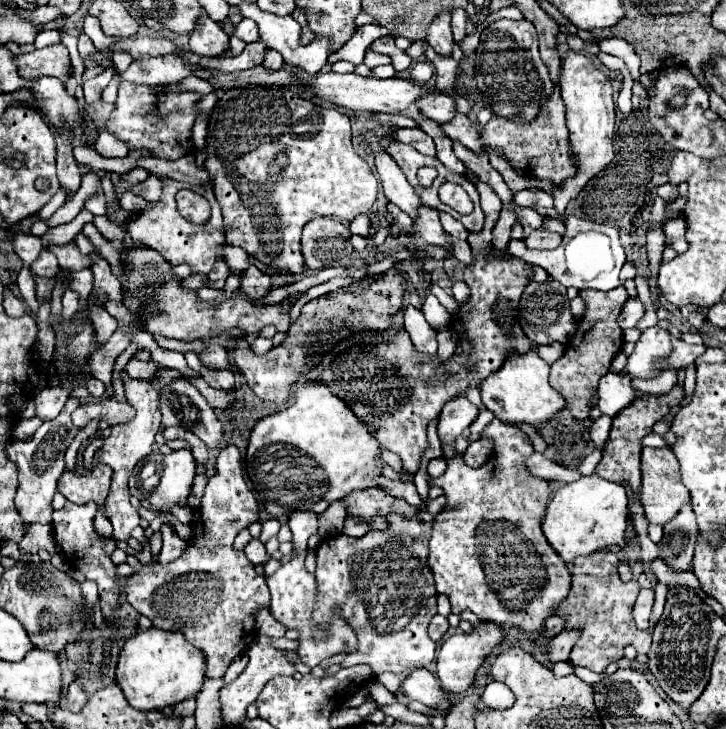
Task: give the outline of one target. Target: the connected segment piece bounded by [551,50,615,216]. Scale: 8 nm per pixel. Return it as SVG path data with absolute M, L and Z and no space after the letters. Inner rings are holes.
M567 50L567 56L561 58L561 74L559 74L559 88L561 98L567 108L567 128L571 134L571 152L575 156L579 172L567 180L563 186L553 186L553 198L555 198L555 210L559 216L565 214L565 206L571 198L579 194L579 190L597 174L601 172L615 154L613 148L613 134L615 134L615 104L611 98L611 82L607 76L603 76L601 70L595 68L593 60L585 54L579 54L575 50Z

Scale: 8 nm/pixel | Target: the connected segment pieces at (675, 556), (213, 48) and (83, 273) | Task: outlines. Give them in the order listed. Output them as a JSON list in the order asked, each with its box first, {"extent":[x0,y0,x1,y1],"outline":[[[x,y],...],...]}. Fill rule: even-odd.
[{"extent":[659,504,699,572],"outline":[[[691,504],[671,520],[671,524],[665,526],[663,540],[659,542],[661,548],[661,560],[681,572],[691,572],[693,570],[693,548],[695,540],[699,536],[699,528],[695,522],[695,514],[691,510]]]},{"extent":[189,16,229,58],"outline":[[[201,16],[189,36],[189,46],[199,56],[220,58],[229,48],[229,38],[225,32],[221,32],[217,22],[213,22],[209,16]]]},{"extent":[69,268,93,312],"outline":[[[89,268],[73,272],[69,288],[79,294],[79,312],[83,312],[87,308],[87,298],[89,298],[89,294],[93,290],[93,272]]]}]

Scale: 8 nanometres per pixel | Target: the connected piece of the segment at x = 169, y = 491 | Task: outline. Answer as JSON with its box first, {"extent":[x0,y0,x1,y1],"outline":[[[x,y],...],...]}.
{"extent":[129,450,195,508],"outline":[[[175,450],[169,456],[161,452],[153,452],[135,466],[129,480],[129,490],[135,498],[147,500],[151,506],[171,508],[171,506],[181,506],[181,502],[187,500],[193,478],[195,478],[195,460],[189,450]]]}

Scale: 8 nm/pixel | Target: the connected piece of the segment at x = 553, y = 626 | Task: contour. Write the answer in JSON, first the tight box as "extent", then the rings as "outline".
{"extent":[541,616,567,638],"outline":[[[551,616],[551,620],[547,620],[547,624],[545,624],[545,634],[541,636],[541,638],[551,638],[551,636],[557,636],[563,628],[565,628],[565,622],[567,622],[567,618],[565,616]]]}

